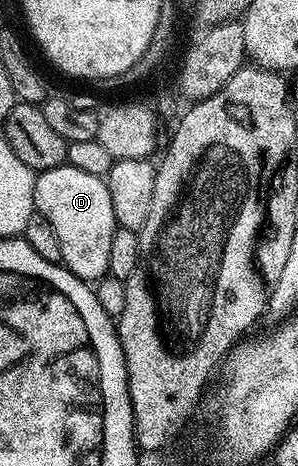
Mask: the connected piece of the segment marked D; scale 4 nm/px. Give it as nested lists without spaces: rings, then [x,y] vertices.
[[[67,162],[58,168],[51,168],[39,173],[34,186],[35,211],[46,218],[54,226],[54,234],[58,234],[58,243],[62,246],[64,267],[69,268],[79,280],[97,282],[109,275],[110,246],[118,227],[114,218],[114,206],[110,202],[110,190],[101,177],[85,174],[83,170],[71,168]]]

